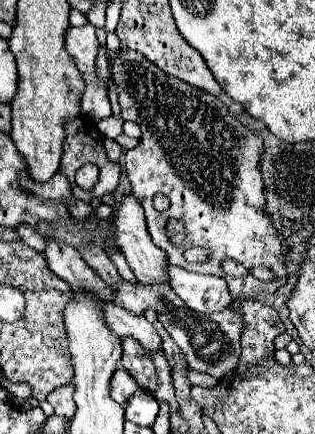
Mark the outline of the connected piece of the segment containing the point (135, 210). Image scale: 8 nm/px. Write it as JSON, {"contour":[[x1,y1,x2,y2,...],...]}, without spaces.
{"contour":[[124,194,118,204,116,204,116,212,112,216,112,226,114,226,114,236,116,236,116,244,118,248,124,252,128,266,132,268,134,276,138,282,142,284,160,284,166,282,166,262,168,258,162,254,162,250,158,250,158,246,154,246,148,230,146,230,146,222,144,222,144,210,140,206,140,202,132,196,132,194]]}

